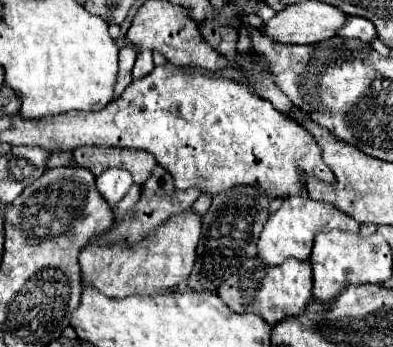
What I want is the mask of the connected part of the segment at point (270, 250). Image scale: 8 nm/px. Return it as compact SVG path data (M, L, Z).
M291 196L287 198L281 208L267 220L261 238L259 238L259 258L265 260L267 264L281 264L285 258L293 256L297 260L307 260L311 254L313 246L313 236L317 232L333 230L333 228L343 228L349 232L359 232L359 222L335 208L333 204L327 202L315 202L307 196Z

